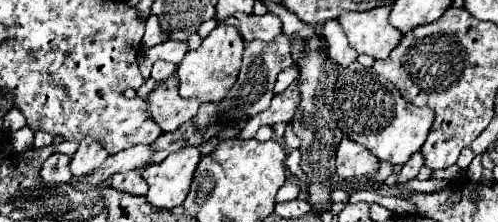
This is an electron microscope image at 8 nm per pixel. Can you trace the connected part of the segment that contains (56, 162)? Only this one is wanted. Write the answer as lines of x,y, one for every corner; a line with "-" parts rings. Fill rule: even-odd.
54,153
44,161
44,165
40,169
40,177
46,183
66,183
66,181
70,181
72,173
68,169
68,163
70,163
70,155

